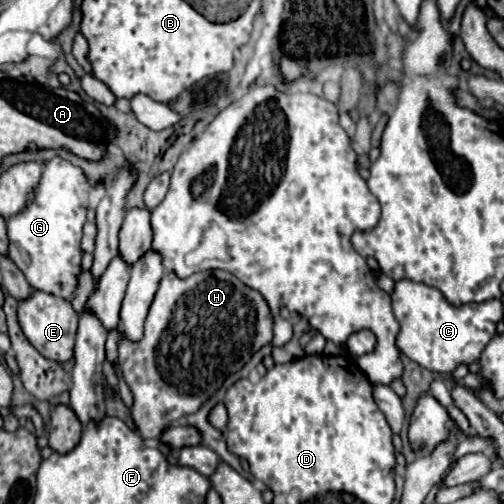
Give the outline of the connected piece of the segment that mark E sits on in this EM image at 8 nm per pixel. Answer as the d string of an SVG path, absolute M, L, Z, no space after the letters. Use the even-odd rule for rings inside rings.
M32 289L30 297L18 301L18 321L26 335L26 339L32 343L32 347L44 355L50 361L68 361L74 355L74 337L78 327L78 313L72 309L70 301L64 301L62 297Z

